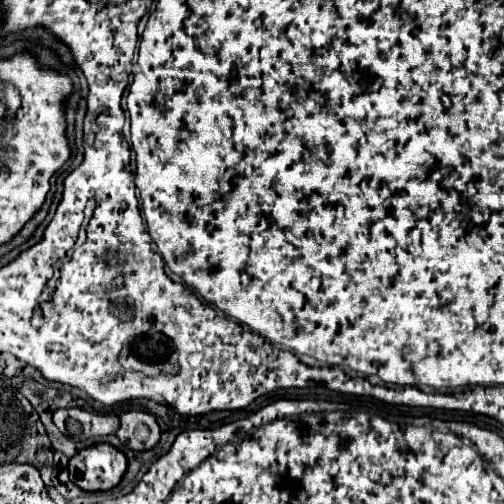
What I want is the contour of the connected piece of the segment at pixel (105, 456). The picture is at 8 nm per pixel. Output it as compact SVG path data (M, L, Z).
M100 443L78 451L70 459L70 481L84 491L114 489L128 469L128 459L122 451L108 443Z

